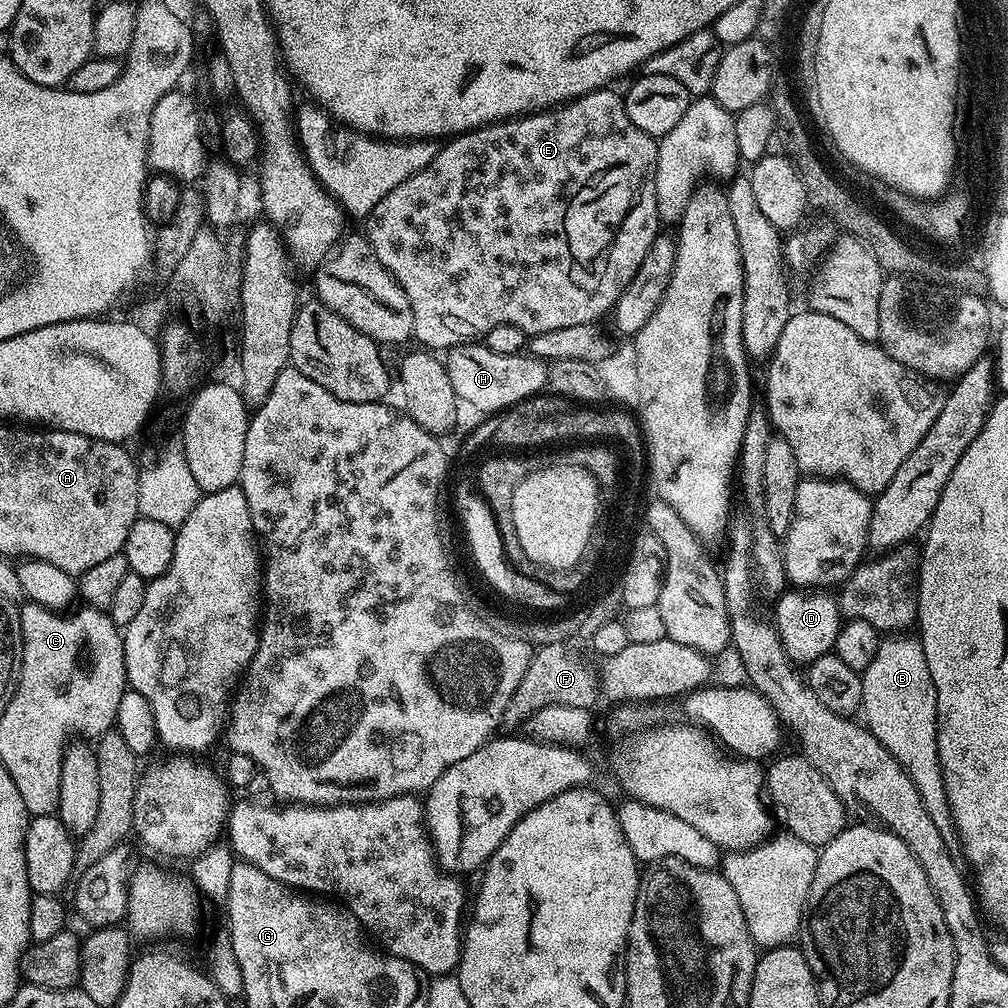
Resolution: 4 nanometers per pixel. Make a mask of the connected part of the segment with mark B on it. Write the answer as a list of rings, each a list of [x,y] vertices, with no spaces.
[[[888,634],[881,639],[878,654],[870,666],[861,675],[862,682],[862,717],[869,732],[894,754],[894,758],[906,770],[910,782],[914,782],[914,790],[918,790],[918,798],[922,798],[922,806],[926,806],[926,814],[934,821],[934,826],[942,834],[942,842],[955,849],[960,843],[960,834],[956,829],[955,818],[952,816],[950,802],[944,785],[944,771],[940,765],[938,752],[938,730],[936,715],[938,714],[938,698],[934,690],[934,678],[930,678],[930,666],[926,666],[926,654],[922,650],[919,639],[912,634]]]

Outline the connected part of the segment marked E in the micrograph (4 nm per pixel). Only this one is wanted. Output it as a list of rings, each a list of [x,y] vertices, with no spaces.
[[[611,87],[600,88],[597,92],[588,92],[585,96],[580,96],[576,100],[570,100],[566,104],[559,105],[551,110],[543,112],[534,112],[527,116],[513,118],[495,124],[485,124],[483,128],[473,128],[470,132],[462,132],[459,136],[451,137],[447,141],[448,144],[437,151],[436,157],[427,164],[422,170],[418,170],[418,174],[414,174],[410,178],[406,178],[406,182],[402,182],[402,186],[394,186],[394,190],[390,190],[390,194],[386,194],[386,198],[382,198],[382,202],[378,202],[378,206],[374,206],[374,210],[366,217],[366,235],[370,246],[374,250],[374,254],[378,254],[378,262],[382,262],[382,266],[386,266],[386,270],[392,273],[400,285],[402,290],[406,290],[406,298],[410,298],[410,310],[414,310],[414,330],[413,337],[418,341],[421,340],[423,347],[428,350],[447,350],[456,348],[460,344],[479,341],[490,330],[494,330],[494,326],[502,326],[509,324],[510,326],[518,326],[518,330],[522,330],[529,337],[538,334],[546,334],[546,330],[562,330],[565,326],[582,326],[583,324],[596,324],[599,316],[604,316],[613,311],[618,302],[618,298],[630,286],[630,282],[634,278],[634,274],[638,274],[638,270],[642,266],[642,262],[646,258],[646,254],[650,250],[650,246],[656,240],[657,236],[662,232],[662,221],[658,210],[656,209],[656,150],[658,147],[657,137],[646,134],[642,130],[638,130],[638,126],[634,126],[634,122],[630,122],[630,118],[624,109],[624,101],[621,93],[612,92]]]

